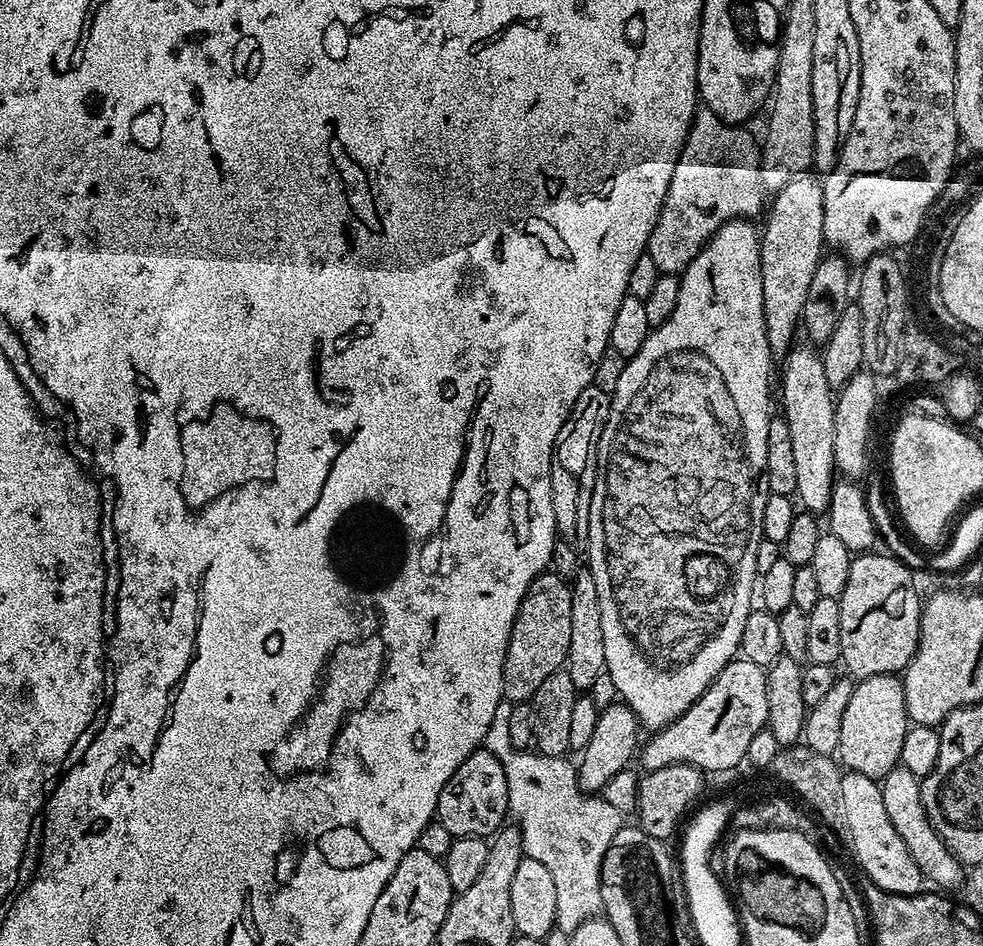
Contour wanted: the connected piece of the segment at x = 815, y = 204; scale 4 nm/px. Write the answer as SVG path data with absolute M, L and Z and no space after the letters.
M804 173L801 176L796 176L792 179L780 192L775 193L773 197L773 204L766 222L765 228L762 228L761 243L760 243L760 269L762 270L762 306L764 307L764 321L766 322L766 342L770 346L773 357L783 358L788 355L790 349L793 347L796 332L798 336L798 329L801 327L804 319L804 307L806 306L806 294L810 290L810 282L814 278L814 270L818 270L818 262L820 257L825 255L826 248L824 243L824 227L822 221L825 217L824 204L824 185L821 179L814 174Z

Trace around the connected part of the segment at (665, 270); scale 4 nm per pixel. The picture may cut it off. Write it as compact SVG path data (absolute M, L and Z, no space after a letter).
M701 107L692 119L692 128L684 140L680 161L674 166L674 178L670 178L670 190L664 199L658 222L648 239L646 254L654 258L661 274L680 274L690 266L690 262L704 249L712 235L731 220L752 218L760 208L760 148L758 140L740 126L725 124L718 114Z

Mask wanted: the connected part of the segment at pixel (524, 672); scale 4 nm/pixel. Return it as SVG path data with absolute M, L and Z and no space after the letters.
M545 570L534 578L534 582L530 582L518 606L518 614L514 618L514 626L502 666L505 701L513 705L531 701L538 686L542 686L542 682L546 682L550 674L561 671L565 667L570 646L571 597L572 589L569 581L555 570Z

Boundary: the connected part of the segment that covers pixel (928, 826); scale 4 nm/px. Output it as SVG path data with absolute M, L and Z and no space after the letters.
M902 766L892 768L882 777L880 784L882 806L886 806L886 814L890 814L890 822L894 822L894 830L898 830L898 838L906 842L906 850L910 850L916 867L931 883L933 880L934 883L941 884L941 886L936 885L941 889L952 890L948 888L954 887L963 876L965 879L966 868L955 852L949 848L948 843L934 830L933 817L924 809L920 781L921 777L910 774L910 770Z

